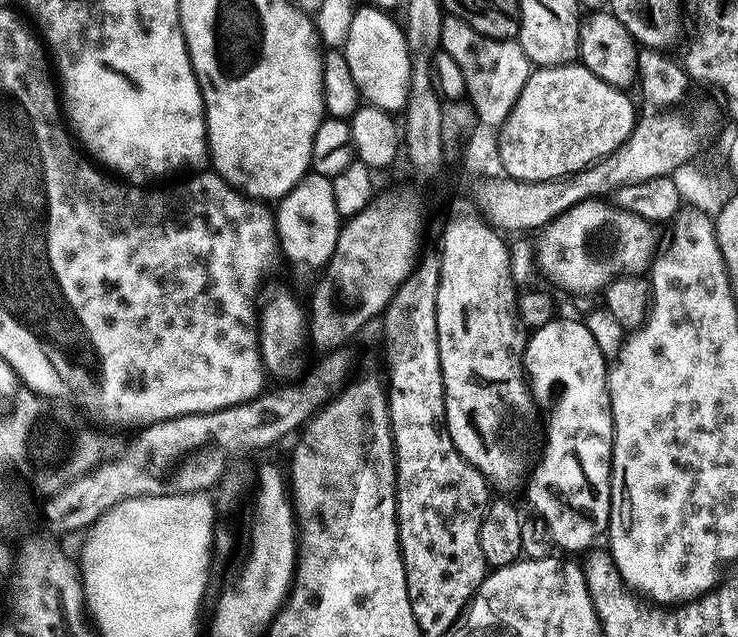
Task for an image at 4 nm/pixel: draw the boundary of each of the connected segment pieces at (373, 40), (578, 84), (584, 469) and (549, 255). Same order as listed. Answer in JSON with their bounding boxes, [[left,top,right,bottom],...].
[[342,6,412,113],[494,62,638,180],[524,318,612,540],[536,198,657,293]]

